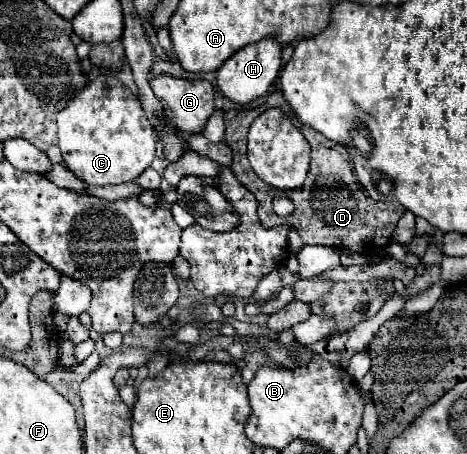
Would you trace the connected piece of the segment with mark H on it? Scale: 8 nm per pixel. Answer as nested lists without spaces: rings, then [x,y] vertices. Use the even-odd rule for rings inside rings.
[[[263,38],[255,44],[249,44],[237,50],[219,70],[217,70],[217,86],[219,90],[237,104],[247,104],[259,96],[263,96],[271,84],[275,82],[281,70],[281,46],[277,38]]]

